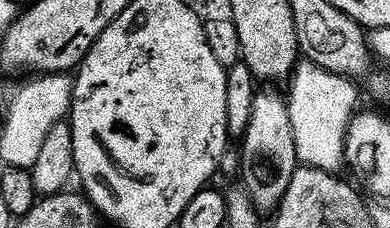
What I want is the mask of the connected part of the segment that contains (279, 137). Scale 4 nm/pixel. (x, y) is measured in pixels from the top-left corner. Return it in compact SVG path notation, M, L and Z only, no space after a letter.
M263 88L253 100L253 113L249 116L249 128L245 128L241 139L243 147L239 150L239 166L243 169L241 186L256 211L274 212L279 201L285 196L285 190L293 172L300 165L293 140L293 124L289 124L289 112L284 95L274 94L274 89Z

